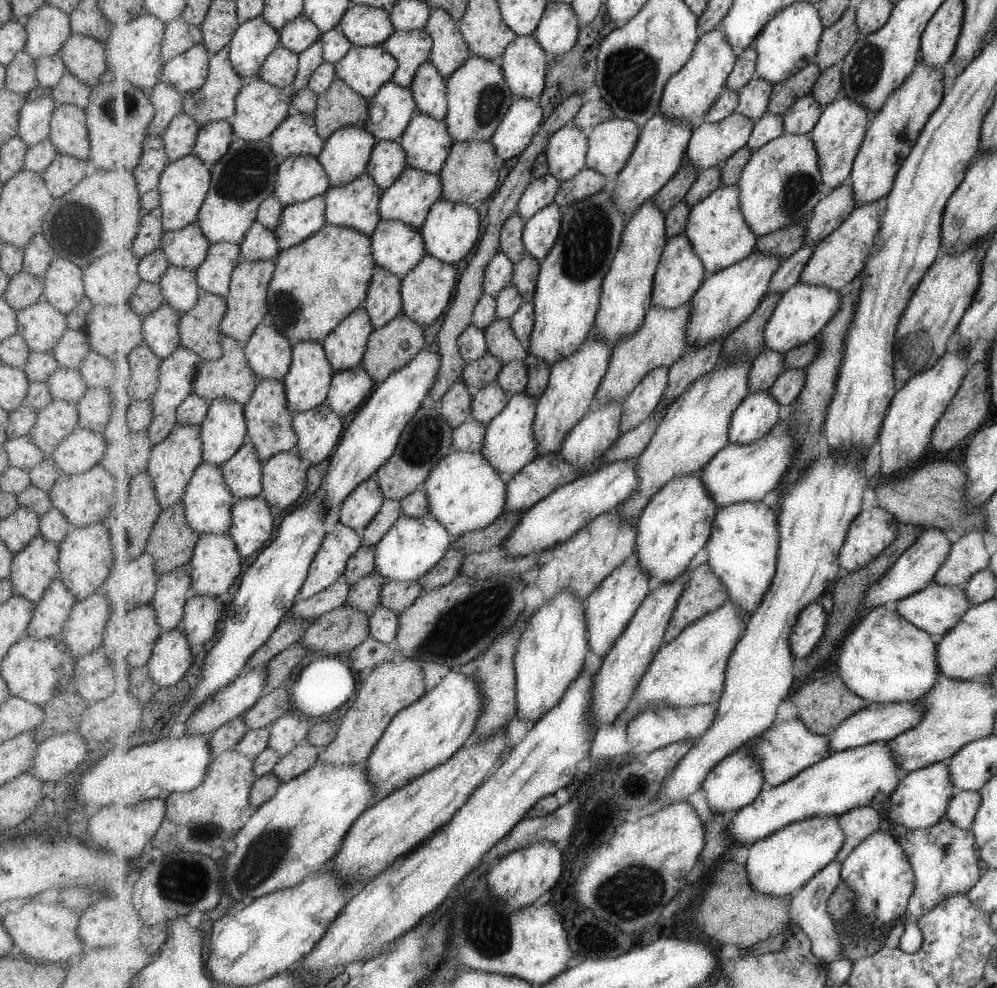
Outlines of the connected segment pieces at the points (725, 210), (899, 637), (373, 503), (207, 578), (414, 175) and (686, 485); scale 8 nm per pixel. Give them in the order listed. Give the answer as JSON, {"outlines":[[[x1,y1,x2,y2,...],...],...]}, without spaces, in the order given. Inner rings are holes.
{"outlines":[[[721,186,709,198,694,206,684,234,711,275,751,256,758,241,758,236,752,231,741,210,741,191,738,186]],[[875,607,871,612,860,618,851,632,844,638,833,663,838,667,841,678,864,700,872,703,915,703,936,686,941,678,942,670,938,660,938,644,927,631,917,628,904,616,884,607]],[[371,478,361,483,344,500,336,513,336,519,362,535,369,523,379,514,385,501,380,484,375,478]],[[229,533,200,535,192,561,189,564,193,577,192,585,198,592,197,595,215,595,220,597,225,594,239,580,239,576,243,572,241,556,242,554]],[[407,166,392,187,382,191,380,215,383,219,403,221,421,229,428,219,429,213,439,199,443,197,444,184,440,173,433,174]],[[700,474,675,477,650,501,637,518,636,552,634,558,654,583,670,583,681,577,693,558,706,548,711,538,719,506,704,485]]]}

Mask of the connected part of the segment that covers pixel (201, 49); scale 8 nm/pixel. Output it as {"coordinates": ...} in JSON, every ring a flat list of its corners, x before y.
{"coordinates":[[201,42,165,64,164,75,179,92,198,91,207,82,211,53]]}

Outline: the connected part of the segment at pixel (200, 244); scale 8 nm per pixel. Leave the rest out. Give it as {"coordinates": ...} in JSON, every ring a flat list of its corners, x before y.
{"coordinates":[[198,222,178,231,166,231,162,240,162,249,167,253,171,265,194,271,208,258,211,245]]}

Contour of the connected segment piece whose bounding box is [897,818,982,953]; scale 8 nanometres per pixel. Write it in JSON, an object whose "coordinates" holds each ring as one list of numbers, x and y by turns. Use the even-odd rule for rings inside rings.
{"coordinates":[[943,818,935,826,912,831,908,829,897,838,908,853,916,876,916,891,908,904,906,931,901,939,901,946,906,953,916,953,923,944,924,934,920,929,920,920,938,904,953,895,967,895,981,880,978,846,975,846,974,832,960,829,953,821]]}

